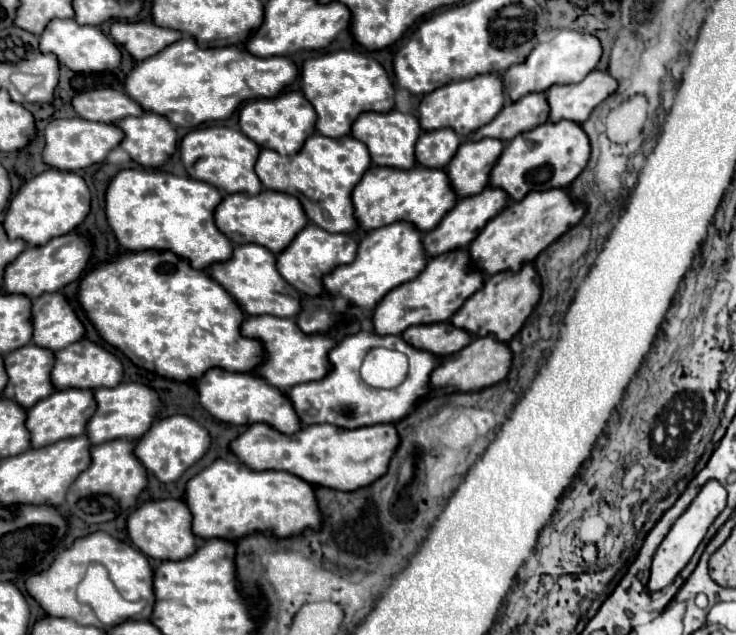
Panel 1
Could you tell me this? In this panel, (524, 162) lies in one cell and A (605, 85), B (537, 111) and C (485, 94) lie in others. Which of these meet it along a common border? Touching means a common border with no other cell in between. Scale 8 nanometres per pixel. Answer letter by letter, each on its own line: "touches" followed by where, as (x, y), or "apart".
A: touches (565, 119)
B: touches (527, 131)
C: apart

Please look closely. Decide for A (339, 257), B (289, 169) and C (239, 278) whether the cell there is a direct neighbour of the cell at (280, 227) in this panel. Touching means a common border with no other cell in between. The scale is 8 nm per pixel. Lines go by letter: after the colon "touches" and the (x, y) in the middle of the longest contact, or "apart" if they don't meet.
A: touches (293, 239)
B: touches (290, 195)
C: touches (257, 244)

